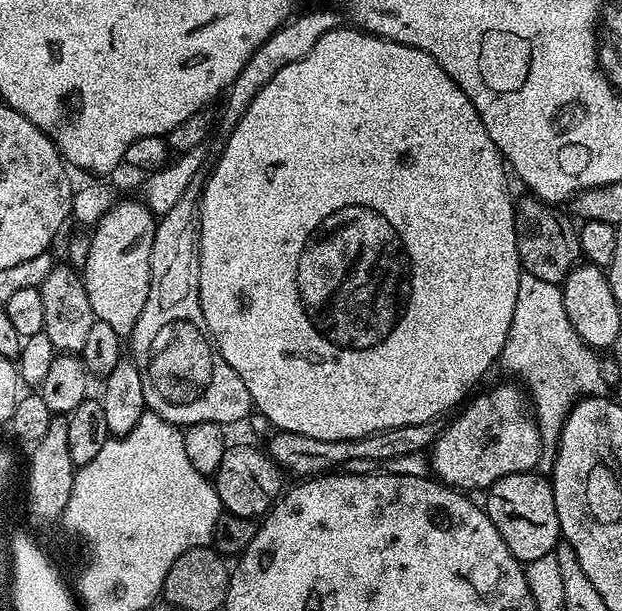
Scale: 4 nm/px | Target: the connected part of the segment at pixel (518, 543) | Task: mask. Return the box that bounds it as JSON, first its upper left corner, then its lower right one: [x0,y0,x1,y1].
[482,470,562,565]

